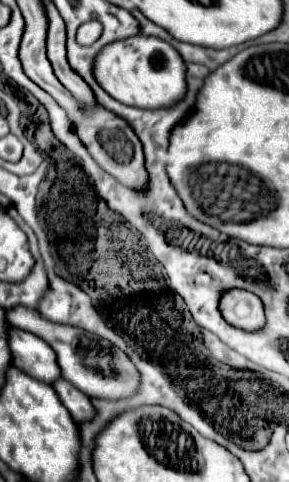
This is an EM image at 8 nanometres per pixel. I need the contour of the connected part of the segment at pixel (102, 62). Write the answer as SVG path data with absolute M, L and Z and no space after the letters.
M134 35L122 41L112 41L100 49L92 63L94 79L116 101L130 107L168 107L180 101L186 93L186 65L176 49L158 37Z

